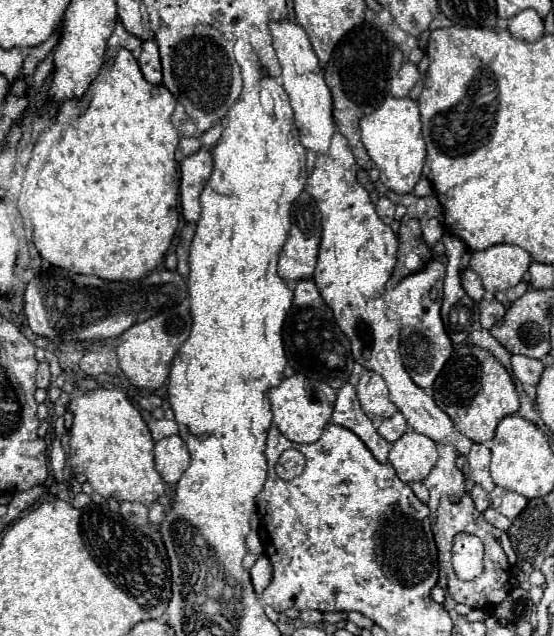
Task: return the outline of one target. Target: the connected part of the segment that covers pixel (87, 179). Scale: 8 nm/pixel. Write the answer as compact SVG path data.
M119 50L111 74L103 82L97 84L93 98L89 96L89 103L90 100L91 104L89 104L87 112L83 116L79 116L71 124L71 128L63 134L63 140L51 148L49 160L39 174L37 186L33 186L21 194L18 200L19 208L21 208L21 214L25 218L29 218L33 224L33 242L35 242L39 254L53 266L65 268L75 274L93 274L103 280L123 280L123 282L139 280L141 276L145 276L147 272L151 272L153 268L157 268L163 262L163 256L172 242L179 222L179 216L177 216L179 176L177 176L177 162L175 162L175 148L179 144L179 132L175 130L173 120L171 120L173 110L175 110L175 98L163 84L155 86L143 78L143 74L139 70L139 62L133 58L133 54L129 50Z

